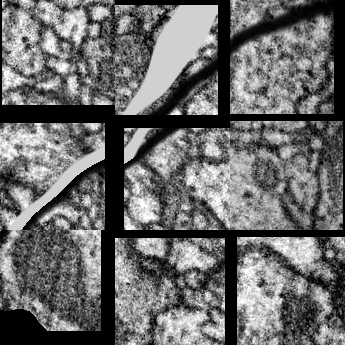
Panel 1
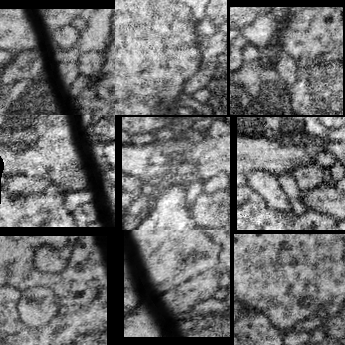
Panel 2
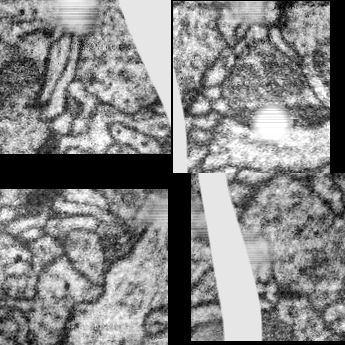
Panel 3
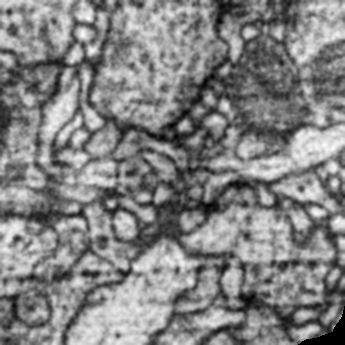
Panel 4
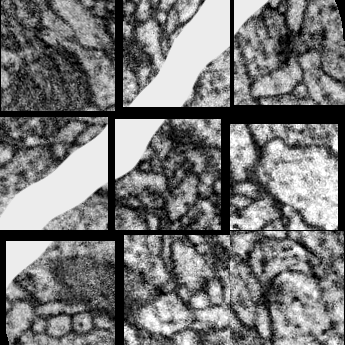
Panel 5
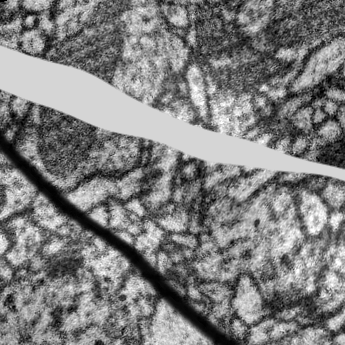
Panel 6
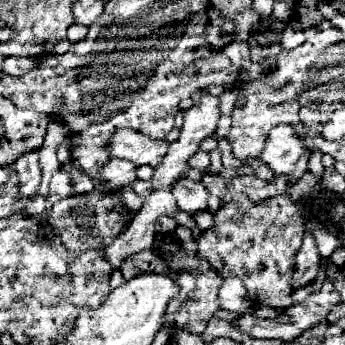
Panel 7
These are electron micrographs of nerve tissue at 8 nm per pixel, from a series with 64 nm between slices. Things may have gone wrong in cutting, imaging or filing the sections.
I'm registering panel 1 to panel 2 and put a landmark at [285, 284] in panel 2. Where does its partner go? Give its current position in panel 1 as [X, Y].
[289, 72]

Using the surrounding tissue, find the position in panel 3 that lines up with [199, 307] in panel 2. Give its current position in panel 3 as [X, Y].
[207, 305]

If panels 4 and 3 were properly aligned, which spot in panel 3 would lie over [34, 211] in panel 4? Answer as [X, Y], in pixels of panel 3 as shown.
[9, 230]

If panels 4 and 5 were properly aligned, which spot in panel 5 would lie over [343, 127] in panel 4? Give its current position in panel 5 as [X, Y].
[60, 4]

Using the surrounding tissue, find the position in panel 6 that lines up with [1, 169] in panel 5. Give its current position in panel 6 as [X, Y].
[163, 12]

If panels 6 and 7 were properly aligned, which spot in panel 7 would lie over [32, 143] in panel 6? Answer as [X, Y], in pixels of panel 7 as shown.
[78, 72]

